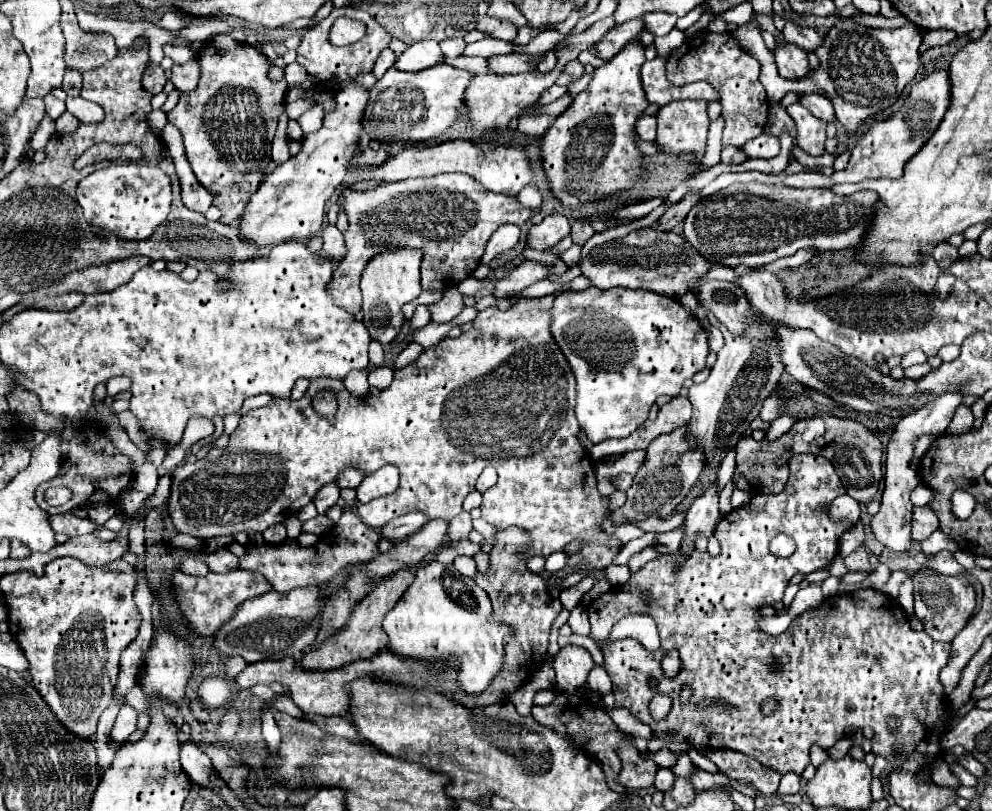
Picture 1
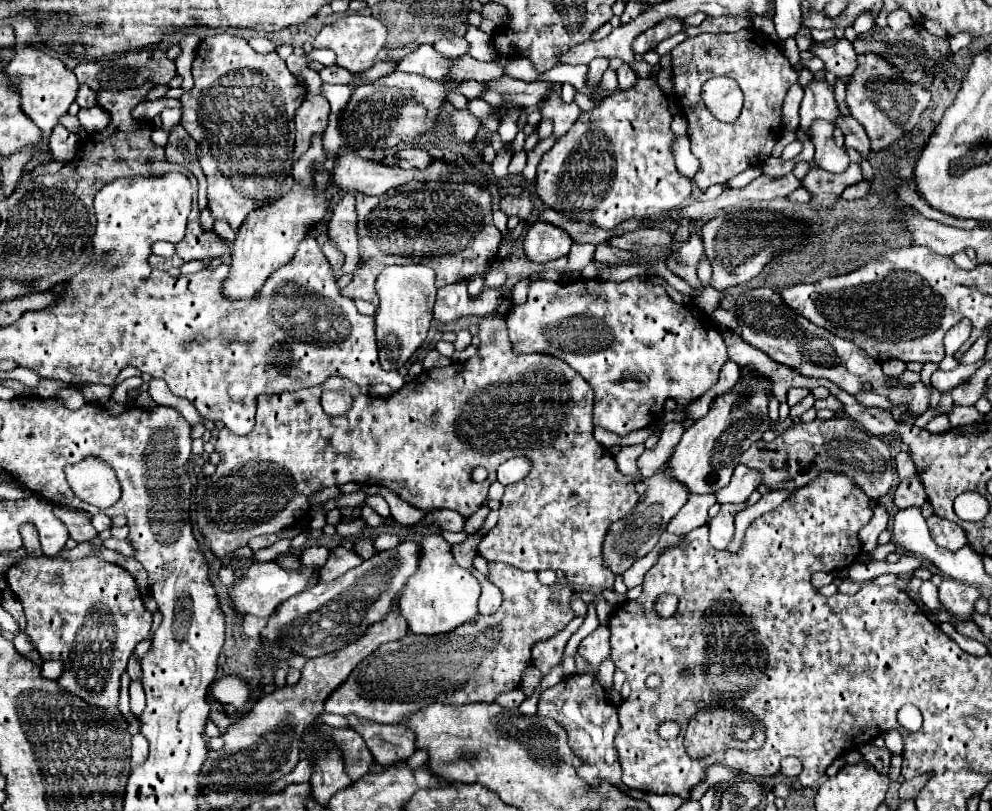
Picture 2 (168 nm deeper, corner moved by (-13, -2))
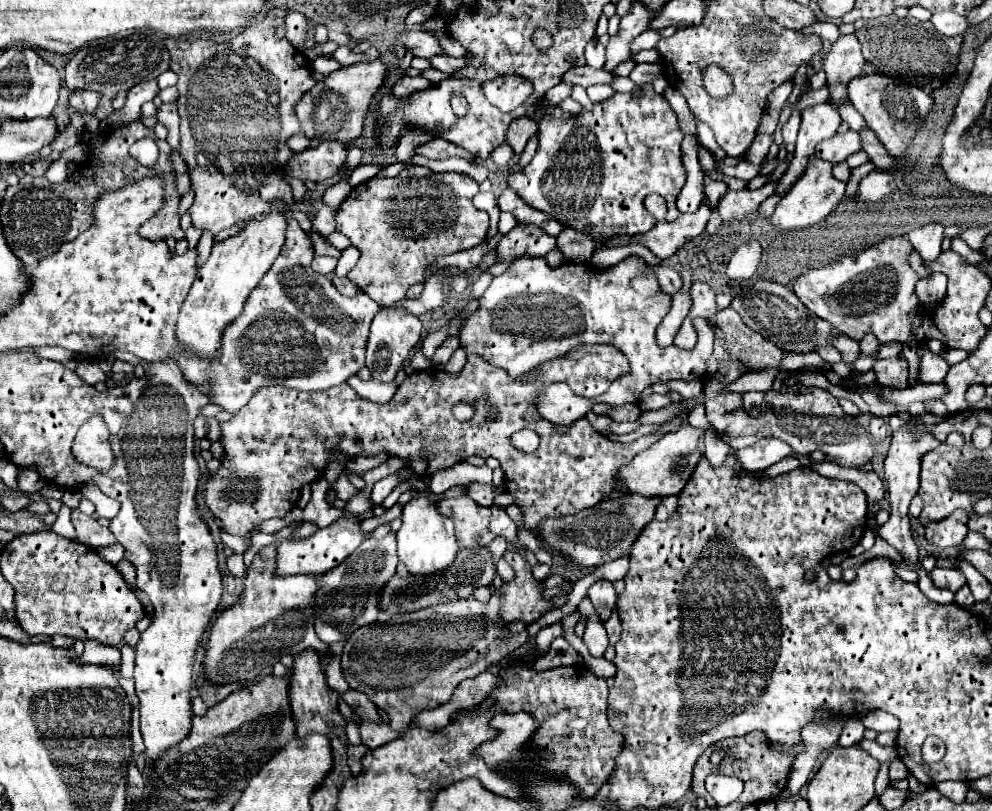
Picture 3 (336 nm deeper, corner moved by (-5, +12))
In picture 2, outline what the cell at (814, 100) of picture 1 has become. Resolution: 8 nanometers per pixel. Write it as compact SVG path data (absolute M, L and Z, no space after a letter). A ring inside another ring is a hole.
M840 118L836 122L838 128L842 128L842 132L846 134L846 146L858 150L866 160L870 160L870 140L866 136L866 130L858 124L858 120L854 118Z

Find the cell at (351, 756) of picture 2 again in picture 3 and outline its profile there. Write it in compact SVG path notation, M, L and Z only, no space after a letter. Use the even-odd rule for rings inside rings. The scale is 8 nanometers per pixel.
M348 744L348 766L350 766L352 774L358 774L358 772L362 772L360 758L366 754L366 750L368 750L368 746L366 746L366 744L358 744L358 746L354 746L354 744Z

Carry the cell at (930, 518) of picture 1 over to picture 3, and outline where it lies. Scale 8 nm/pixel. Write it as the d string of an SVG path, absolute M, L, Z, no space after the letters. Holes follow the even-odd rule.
M956 510L944 520L924 524L924 530L926 530L926 540L930 544L936 544L938 548L960 546L968 532L968 514L964 510Z

